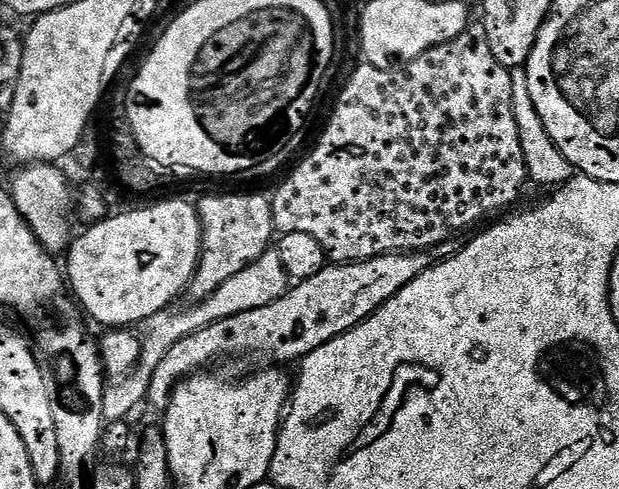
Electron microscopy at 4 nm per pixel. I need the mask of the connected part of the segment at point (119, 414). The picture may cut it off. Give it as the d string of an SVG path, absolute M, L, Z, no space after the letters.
M272 247L263 252L261 258L251 263L245 271L233 275L233 278L226 280L213 295L189 306L191 308L181 312L166 309L139 321L135 326L139 338L138 358L134 367L120 382L108 384L104 388L102 397L104 422L126 420L128 414L139 403L141 405L146 400L152 375L174 344L179 343L185 336L193 334L194 331L203 330L215 322L220 322L221 319L231 318L244 311L257 310L259 307L275 302L287 292L290 283L291 278L285 271L284 264L281 263L278 250Z

